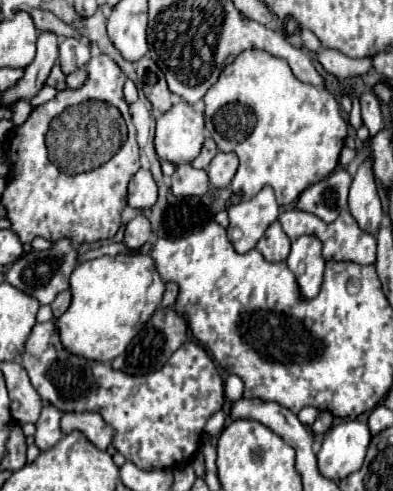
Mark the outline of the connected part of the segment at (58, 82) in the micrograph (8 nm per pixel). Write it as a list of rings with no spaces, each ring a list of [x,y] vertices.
[[[55,65],[55,67],[51,69],[51,75],[49,75],[49,79],[47,79],[47,85],[49,85],[49,87],[55,87],[57,91],[67,89],[65,75],[63,75],[63,71],[61,71],[61,67],[59,67],[59,65]]]

